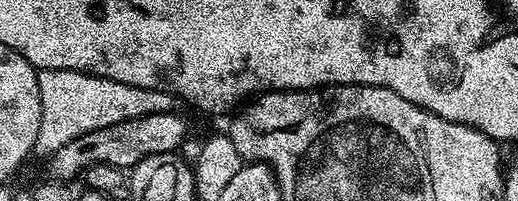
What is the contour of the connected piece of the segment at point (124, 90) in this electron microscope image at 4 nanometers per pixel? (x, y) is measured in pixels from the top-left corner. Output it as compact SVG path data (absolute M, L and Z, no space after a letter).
M41 69L36 74L38 95L42 99L42 123L38 126L35 156L51 158L64 144L87 132L111 127L123 120L138 119L155 113L171 113L177 108L177 98L160 89L130 87L114 79L92 77L69 69Z

